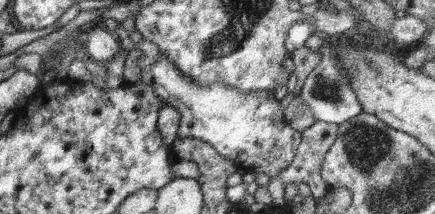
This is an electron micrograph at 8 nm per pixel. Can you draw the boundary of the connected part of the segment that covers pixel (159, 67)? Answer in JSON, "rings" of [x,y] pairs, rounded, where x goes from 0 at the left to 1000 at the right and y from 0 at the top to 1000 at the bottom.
{"rings":[[[372,248],[366,252],[363,276],[349,308],[324,318],[324,379],[352,407],[354,430],[379,491],[414,519],[411,645],[462,650],[471,673],[494,692],[503,724],[538,752],[549,780],[559,771],[559,780],[572,780],[586,799],[605,799],[623,832],[644,813],[674,752],[692,668],[692,612],[674,603],[653,561],[653,514],[646,505],[646,477],[632,467],[632,430],[549,425],[517,388],[485,388],[483,407],[471,407],[441,379],[428,350],[418,350],[400,294]]]}

